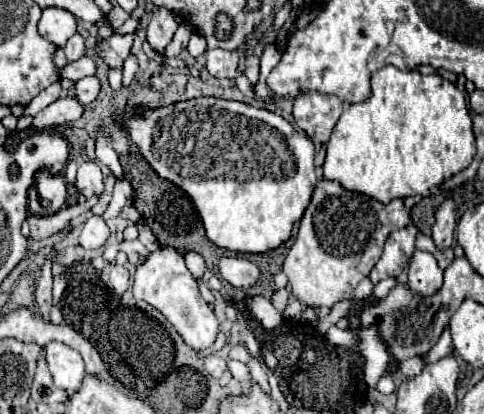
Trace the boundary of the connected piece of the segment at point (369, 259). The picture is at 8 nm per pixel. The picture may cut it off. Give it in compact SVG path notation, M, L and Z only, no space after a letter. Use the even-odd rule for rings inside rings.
M321 179L305 209L297 239L283 263L291 293L301 305L315 309L331 307L339 299L353 297L359 281L365 279L379 261L389 233L407 223L409 213L403 207L403 199L379 203L367 195L343 189L337 181Z

